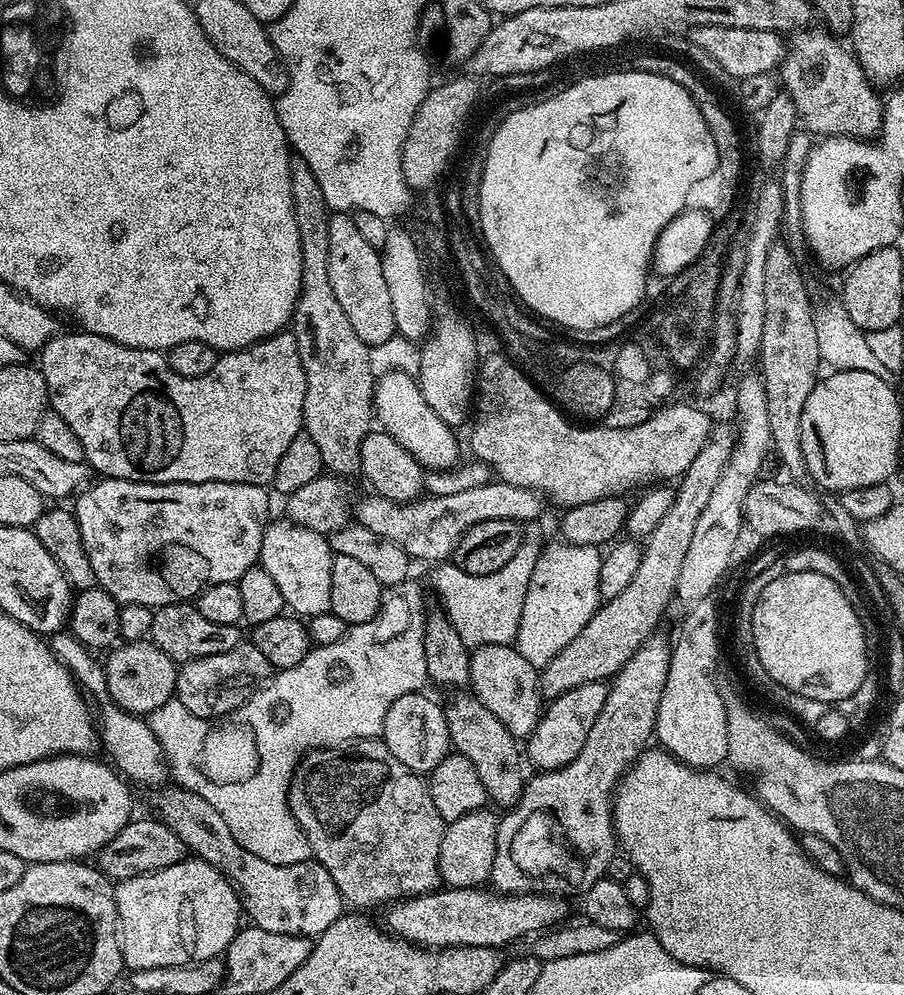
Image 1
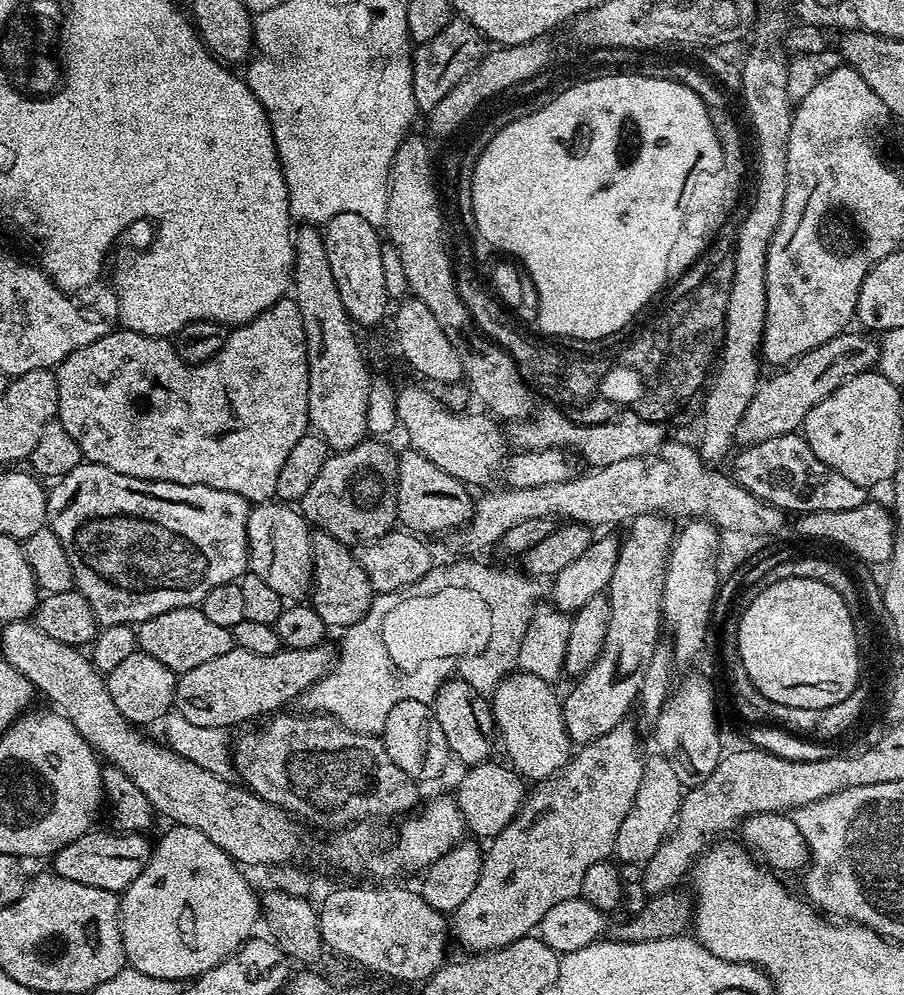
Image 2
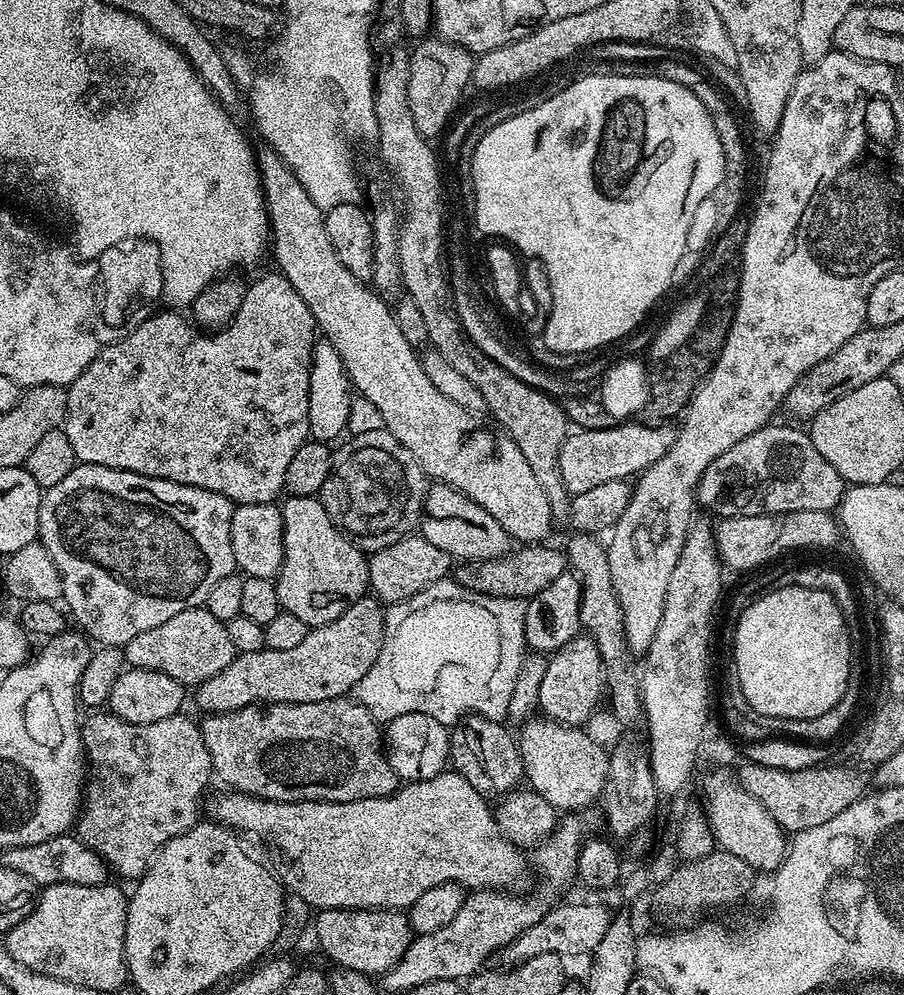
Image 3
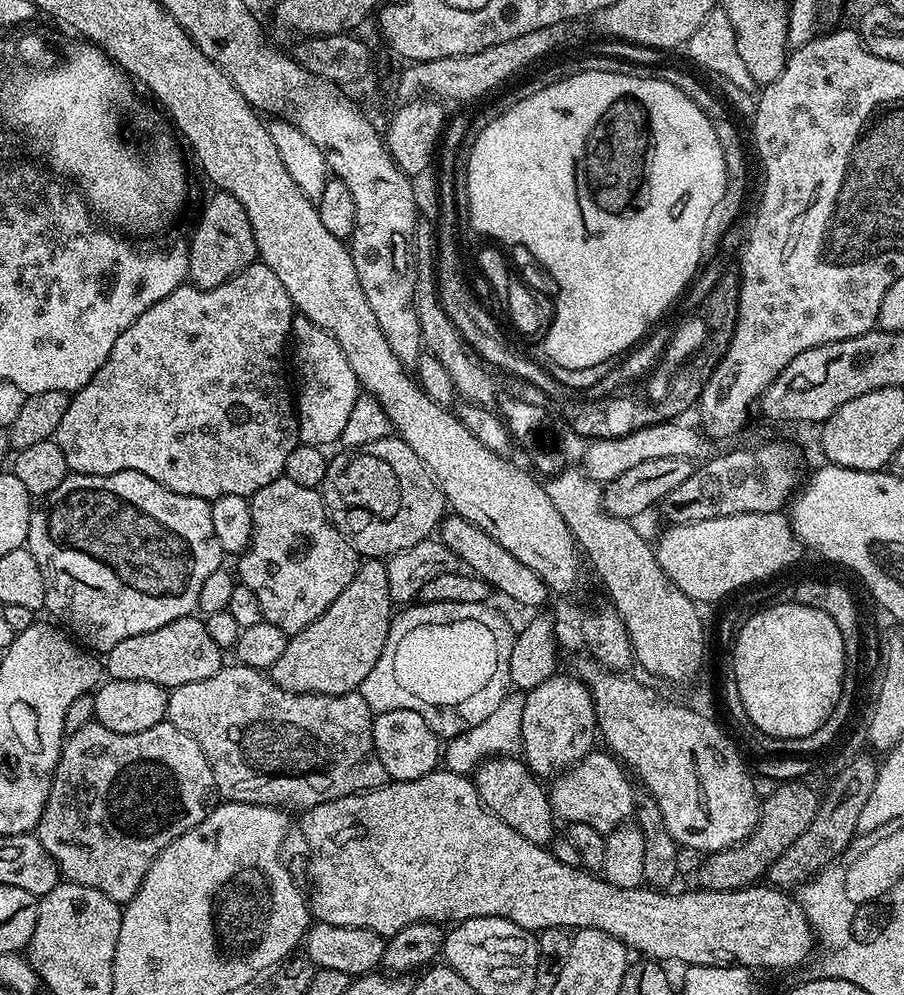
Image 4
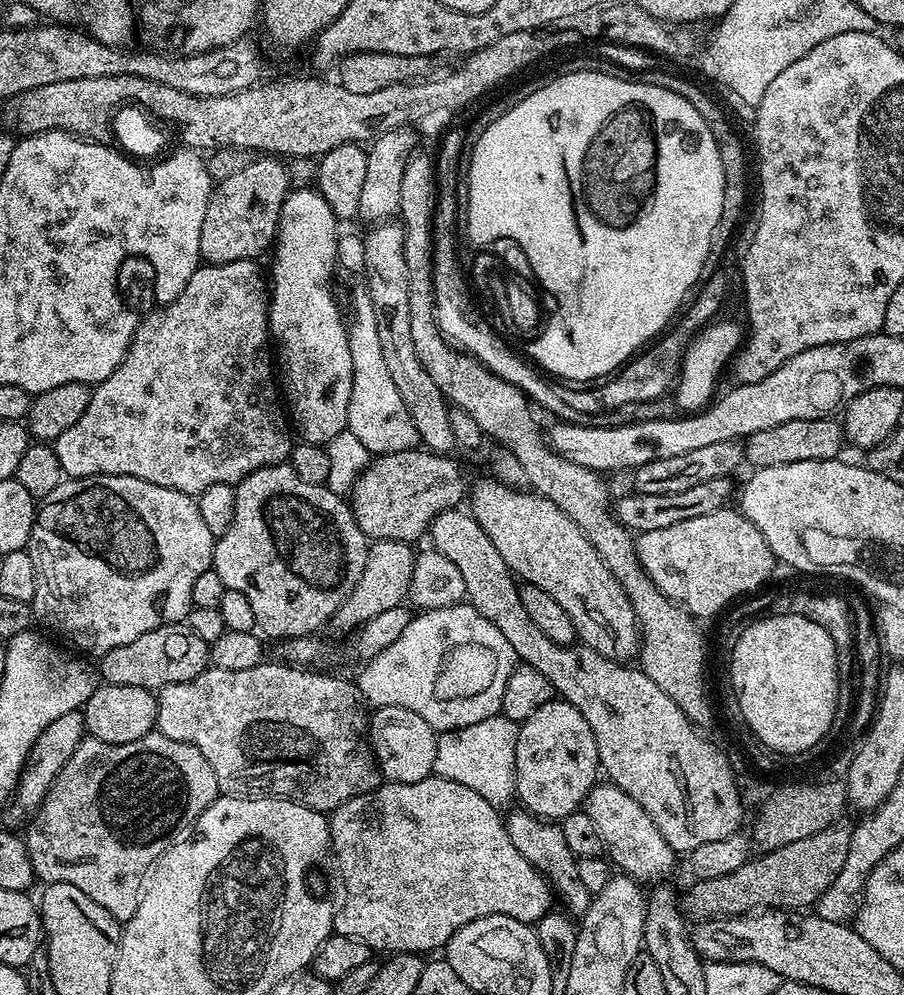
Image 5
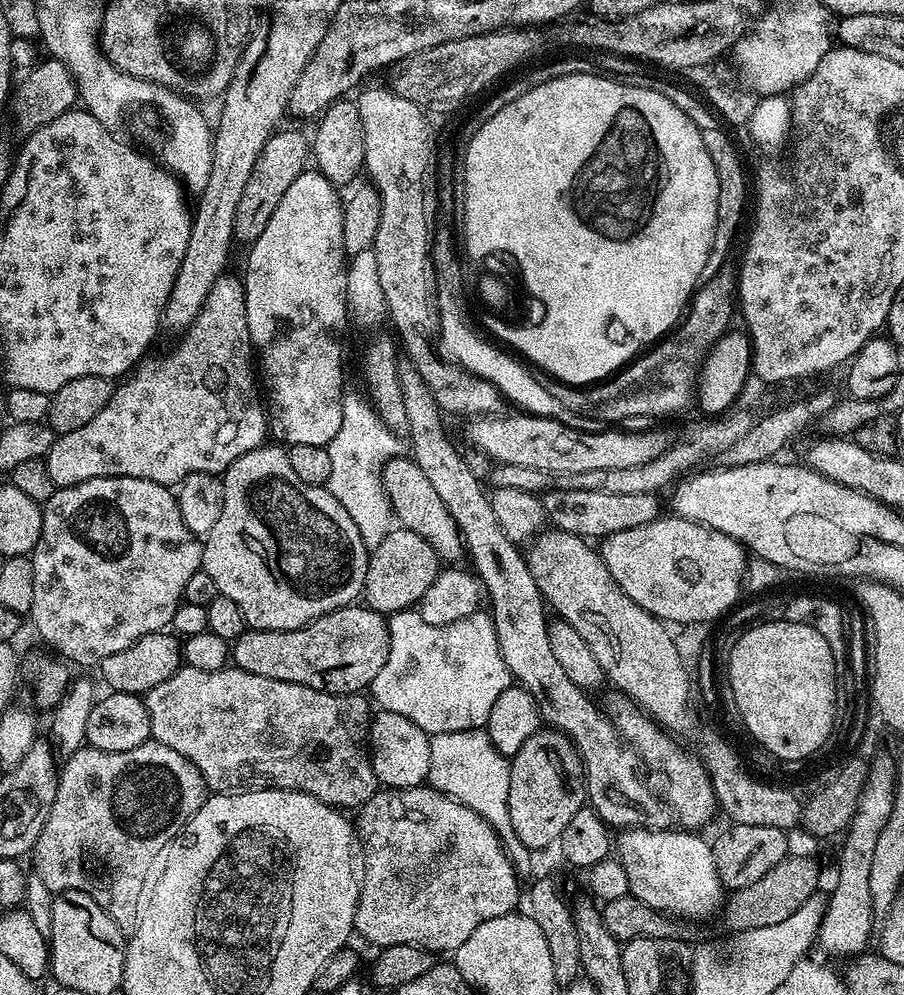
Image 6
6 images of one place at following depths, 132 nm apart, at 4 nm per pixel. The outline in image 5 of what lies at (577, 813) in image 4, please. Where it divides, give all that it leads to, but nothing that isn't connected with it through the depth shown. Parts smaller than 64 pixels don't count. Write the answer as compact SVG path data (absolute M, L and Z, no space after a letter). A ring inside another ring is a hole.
M611 782L597 783L588 791L586 810L590 818L594 818L598 834L602 834L607 859L623 875L632 877L644 886L669 879L668 875L678 860L678 853L669 846L666 838L662 838L662 834L658 834L654 822L650 822L650 814L646 814L646 810L642 810L642 806L638 806L630 794Z

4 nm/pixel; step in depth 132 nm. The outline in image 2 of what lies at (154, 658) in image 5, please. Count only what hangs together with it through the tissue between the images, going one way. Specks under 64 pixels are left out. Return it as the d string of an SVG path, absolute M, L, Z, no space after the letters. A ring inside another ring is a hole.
M199 606L166 610L166 614L135 625L135 629L137 649L150 654L150 658L158 658L162 666L177 674L194 670L194 666L202 666L202 662L210 662L210 658L218 658L218 654L226 654L234 647L232 630L210 622Z

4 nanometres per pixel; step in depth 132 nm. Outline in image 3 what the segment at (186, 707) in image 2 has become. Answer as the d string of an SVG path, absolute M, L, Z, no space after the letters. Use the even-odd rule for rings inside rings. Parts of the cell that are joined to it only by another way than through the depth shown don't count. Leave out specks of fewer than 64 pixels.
M371 594L364 595L354 602L334 622L326 622L309 627L306 638L302 638L299 646L290 650L270 650L264 647L253 652L241 652L226 666L226 670L218 670L214 678L206 678L206 682L195 685L196 704L201 713L237 712L251 704L305 704L306 702L322 702L323 700L339 700L347 697L355 689L358 682L374 666L384 641L385 605Z

